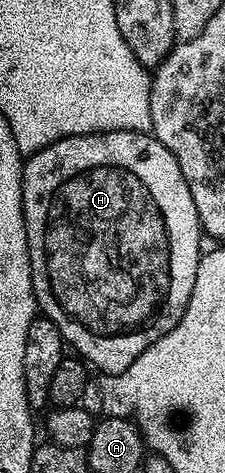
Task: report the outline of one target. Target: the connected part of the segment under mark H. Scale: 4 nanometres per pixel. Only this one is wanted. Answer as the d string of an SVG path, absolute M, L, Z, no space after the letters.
M94 132L91 136L63 138L24 161L21 170L21 201L25 211L25 229L37 307L47 319L55 322L66 345L72 351L74 348L77 351L74 353L94 369L97 367L98 373L112 374L127 370L127 366L131 366L131 362L135 362L135 358L139 358L139 354L143 354L147 346L166 336L183 318L187 302L191 298L191 290L195 286L197 264L203 255L203 229L195 210L195 202L191 198L191 190L183 178L183 170L179 170L179 162L156 136L148 132Z

